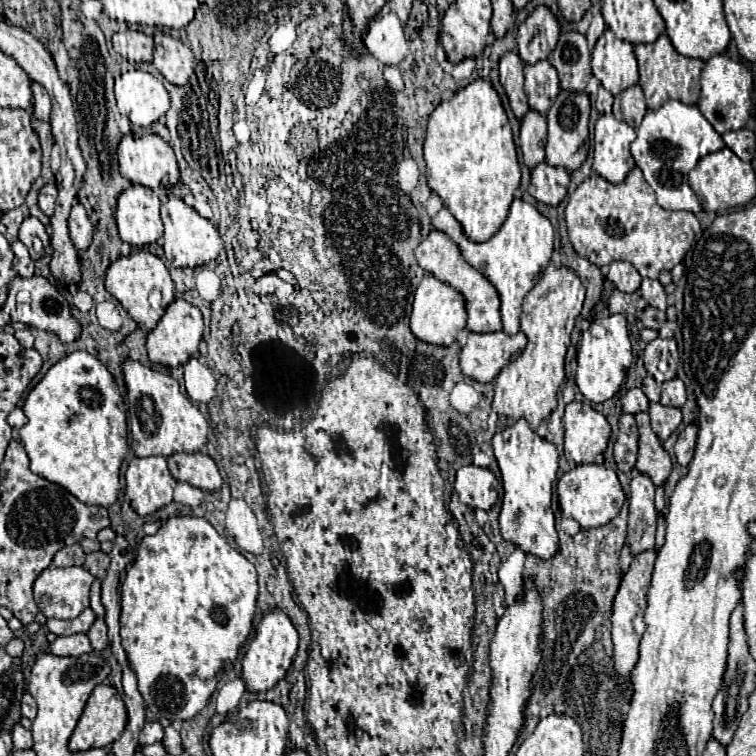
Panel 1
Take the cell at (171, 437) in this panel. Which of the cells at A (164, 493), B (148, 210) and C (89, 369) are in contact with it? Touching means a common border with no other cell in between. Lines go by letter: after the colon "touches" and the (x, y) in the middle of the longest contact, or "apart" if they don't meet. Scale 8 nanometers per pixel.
A: touches (151, 455)
B: apart
C: touches (126, 414)

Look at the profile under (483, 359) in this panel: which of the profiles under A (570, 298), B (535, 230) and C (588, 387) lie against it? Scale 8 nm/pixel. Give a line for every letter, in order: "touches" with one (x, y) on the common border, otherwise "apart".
A: touches (515, 357)
B: touches (509, 333)
C: apart

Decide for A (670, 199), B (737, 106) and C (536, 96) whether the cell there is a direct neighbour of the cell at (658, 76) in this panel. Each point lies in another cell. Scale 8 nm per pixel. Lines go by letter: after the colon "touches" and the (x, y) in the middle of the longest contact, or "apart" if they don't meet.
A: touches (668, 100)
B: touches (699, 83)
C: apart

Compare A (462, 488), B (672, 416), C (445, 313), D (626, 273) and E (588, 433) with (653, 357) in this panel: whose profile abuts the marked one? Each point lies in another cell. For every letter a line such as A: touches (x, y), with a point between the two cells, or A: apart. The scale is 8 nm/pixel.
A: apart
B: apart
C: apart
D: apart
E: apart

